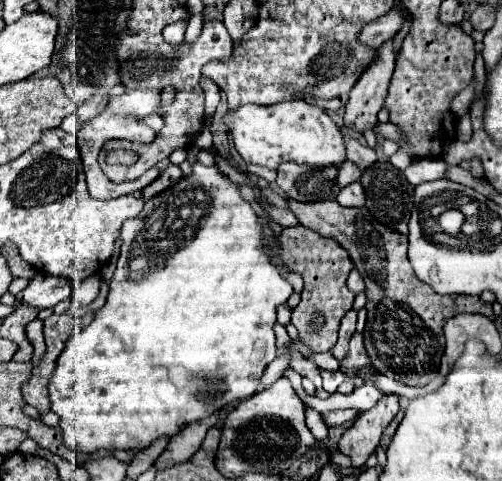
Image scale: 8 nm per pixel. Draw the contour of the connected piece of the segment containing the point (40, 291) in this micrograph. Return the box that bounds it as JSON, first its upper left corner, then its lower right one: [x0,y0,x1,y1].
[17,274,73,308]

